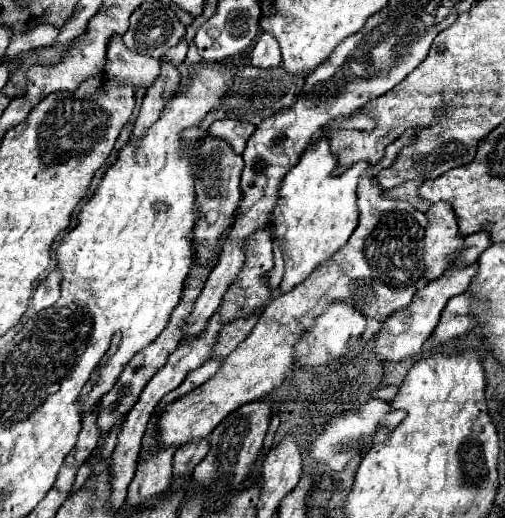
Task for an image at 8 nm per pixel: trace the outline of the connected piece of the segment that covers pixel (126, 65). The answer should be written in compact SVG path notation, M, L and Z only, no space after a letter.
M121 37L111 39L107 49L107 65L105 65L105 73L109 79L139 89L155 83L159 71L161 71L161 63L157 59L129 51L123 45Z

